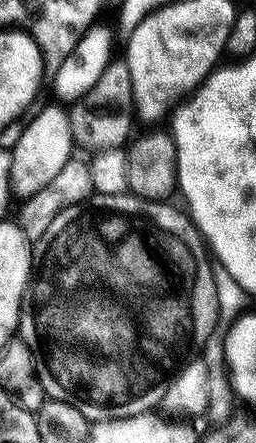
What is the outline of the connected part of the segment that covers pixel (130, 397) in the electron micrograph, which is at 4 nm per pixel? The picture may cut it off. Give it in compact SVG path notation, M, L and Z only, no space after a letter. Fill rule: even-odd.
M130 193L121 195L97 195L92 194L91 198L85 203L78 203L69 209L65 209L61 213L57 213L57 217L53 217L53 225L49 225L49 229L45 229L45 233L41 233L41 237L34 240L31 248L31 276L27 282L27 288L23 294L21 301L21 309L19 310L19 325L17 328L18 338L25 341L25 345L29 345L29 349L35 354L35 364L37 365L37 373L39 380L43 386L43 393L47 399L56 399L57 401L65 401L69 405L73 405L73 409L77 409L92 424L104 423L110 419L128 419L134 415L145 415L154 412L160 406L167 392L167 384L175 378L181 368L186 363L192 362L202 352L203 348L212 342L211 334L215 331L215 323L219 319L219 306L217 305L217 297L215 296L215 271L213 270L212 260L209 258L208 248L205 246L205 240L199 233L198 227L191 222L190 215L186 210L170 207L172 204L167 201L157 199L142 199Z

